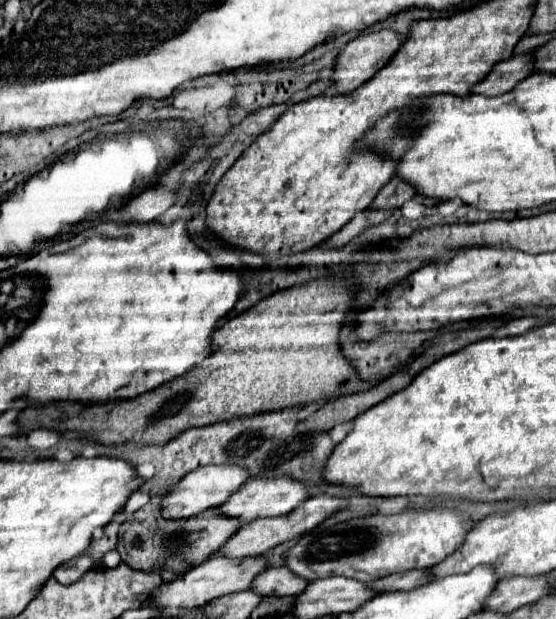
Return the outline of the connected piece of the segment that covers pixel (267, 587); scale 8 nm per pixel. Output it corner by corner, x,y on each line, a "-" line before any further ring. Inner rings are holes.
268,567
252,581
250,589
264,597
294,597
306,585
304,579
298,579
298,575
286,567

